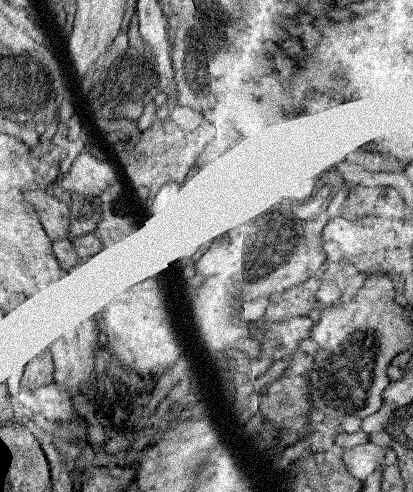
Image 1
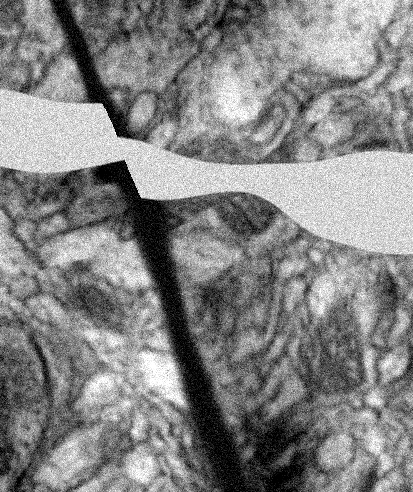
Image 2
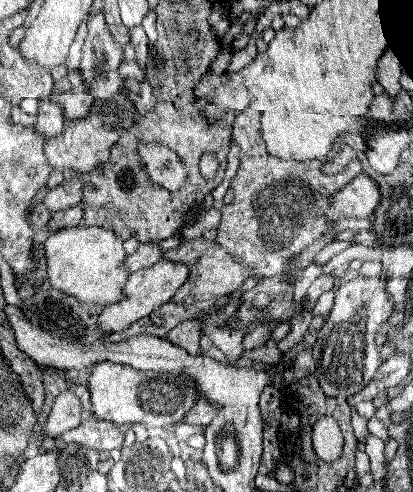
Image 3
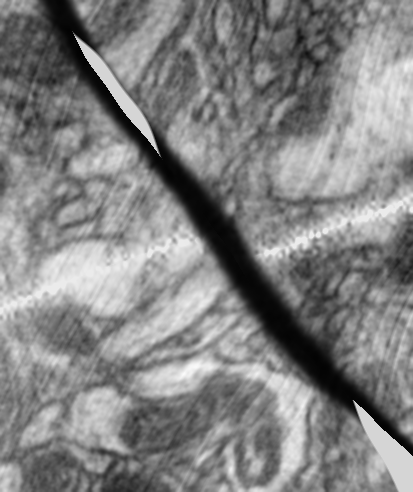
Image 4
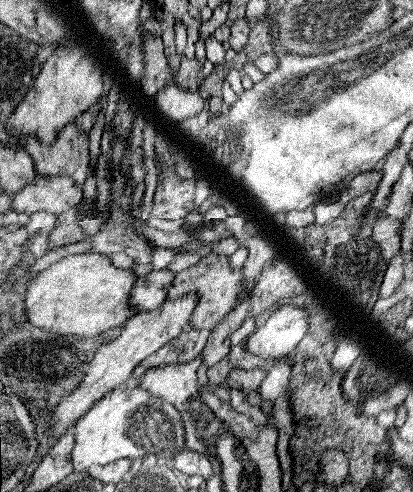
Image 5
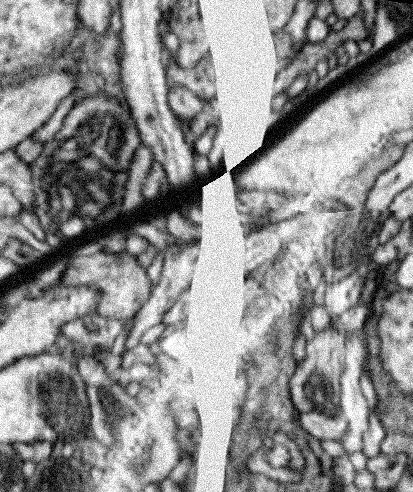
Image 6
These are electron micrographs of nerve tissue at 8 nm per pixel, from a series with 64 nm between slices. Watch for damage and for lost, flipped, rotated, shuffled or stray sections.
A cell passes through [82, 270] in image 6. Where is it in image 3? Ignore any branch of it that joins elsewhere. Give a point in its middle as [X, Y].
[213, 276]

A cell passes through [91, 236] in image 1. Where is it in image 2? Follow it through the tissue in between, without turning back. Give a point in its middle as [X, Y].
[50, 226]

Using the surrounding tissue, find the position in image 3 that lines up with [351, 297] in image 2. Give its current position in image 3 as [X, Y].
[378, 290]

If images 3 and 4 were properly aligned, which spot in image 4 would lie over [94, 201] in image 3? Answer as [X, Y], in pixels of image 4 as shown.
[120, 201]

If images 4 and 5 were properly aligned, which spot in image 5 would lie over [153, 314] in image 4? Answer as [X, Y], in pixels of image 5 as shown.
[154, 316]

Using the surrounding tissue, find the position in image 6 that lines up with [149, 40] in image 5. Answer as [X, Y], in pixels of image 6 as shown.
[160, 48]

